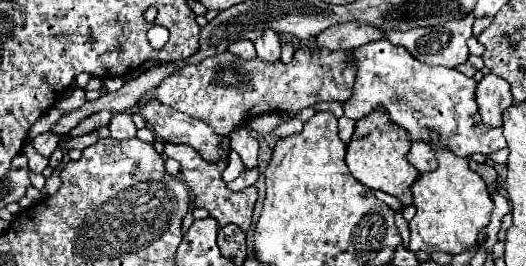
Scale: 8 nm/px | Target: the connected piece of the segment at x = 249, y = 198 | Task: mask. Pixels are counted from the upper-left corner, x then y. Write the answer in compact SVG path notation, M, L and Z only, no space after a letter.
M166 144L164 148L164 154L168 158L174 158L180 162L180 174L182 174L182 180L184 184L190 188L190 194L192 194L192 204L196 208L206 208L208 214L218 222L218 226L226 226L226 224L238 224L244 232L250 228L252 224L252 210L254 210L254 204L258 200L258 192L256 192L256 186L248 186L240 192L232 192L226 182L222 180L222 172L226 168L226 160L220 160L220 162L208 162L200 156L198 150L190 148L190 146L184 146L184 144Z

